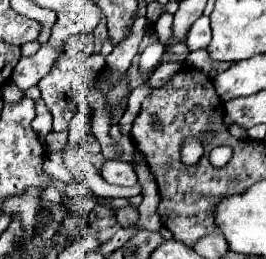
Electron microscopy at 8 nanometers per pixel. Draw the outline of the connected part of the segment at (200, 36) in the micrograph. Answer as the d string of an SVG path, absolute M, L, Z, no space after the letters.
M200 16L192 28L188 30L188 36L186 36L186 46L190 52L194 50L202 50L206 48L210 42L210 18L208 16Z

